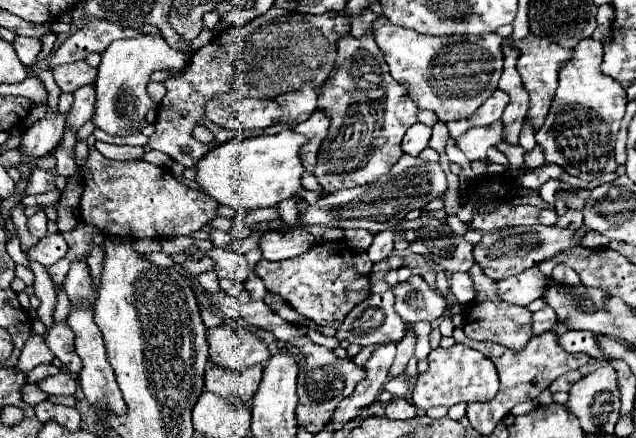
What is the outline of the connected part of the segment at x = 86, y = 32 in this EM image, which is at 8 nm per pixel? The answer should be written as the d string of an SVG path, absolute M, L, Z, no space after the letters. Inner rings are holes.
M94 19L86 23L82 29L78 29L74 35L70 35L52 55L50 67L62 65L62 63L74 63L74 61L84 61L86 55L90 53L102 53L112 41L116 39L130 39L138 37L140 33L134 29L118 27L116 23L110 21L100 21Z

